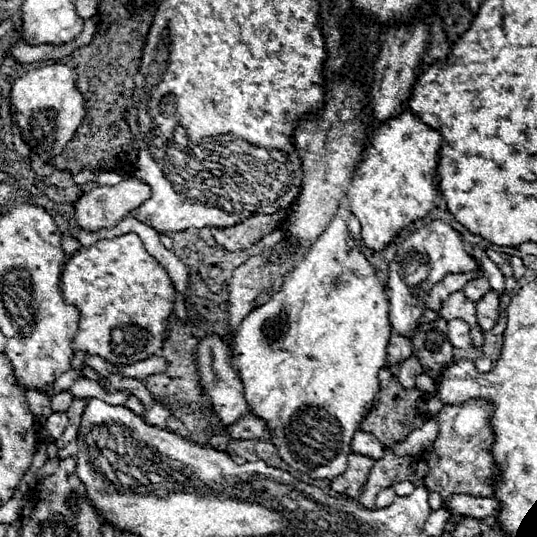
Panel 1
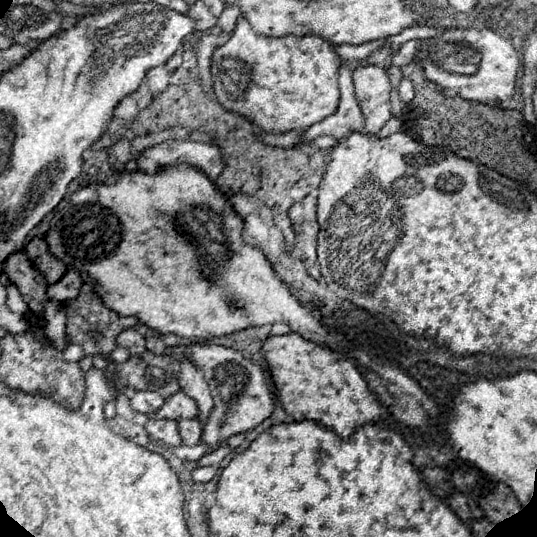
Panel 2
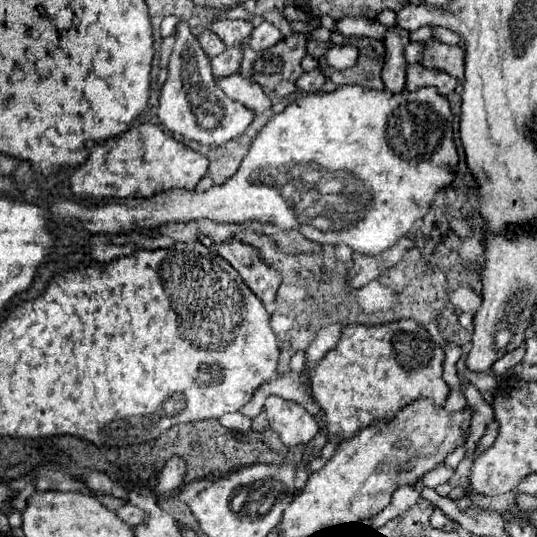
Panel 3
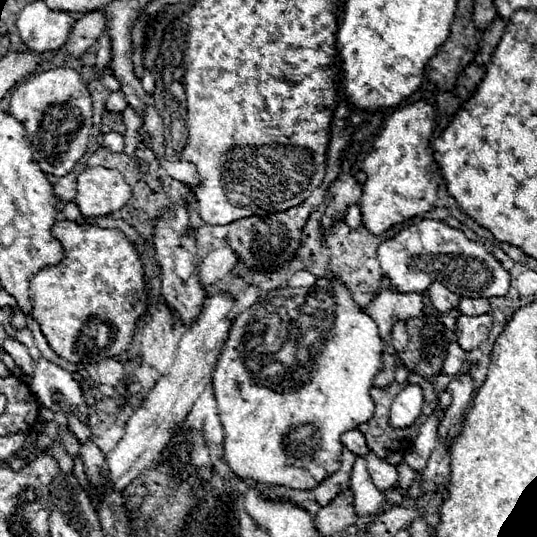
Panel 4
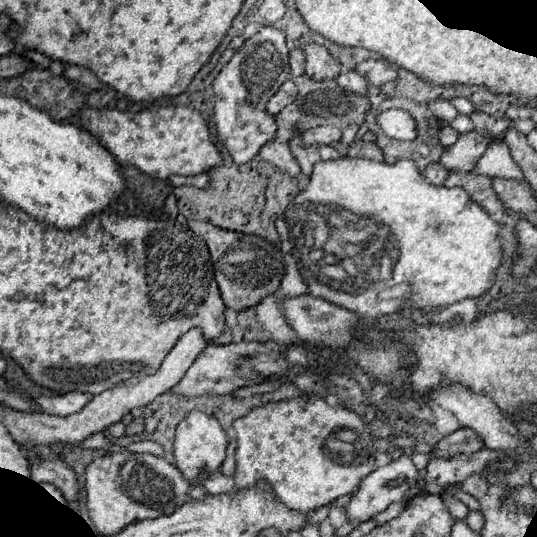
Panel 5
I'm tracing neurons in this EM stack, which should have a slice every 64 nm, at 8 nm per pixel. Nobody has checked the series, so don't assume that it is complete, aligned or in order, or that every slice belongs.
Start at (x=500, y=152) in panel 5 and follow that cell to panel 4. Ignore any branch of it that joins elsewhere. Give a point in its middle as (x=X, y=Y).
(x=368, y=500)

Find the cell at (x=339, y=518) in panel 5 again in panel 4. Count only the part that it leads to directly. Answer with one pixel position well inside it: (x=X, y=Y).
(x=24, y=336)

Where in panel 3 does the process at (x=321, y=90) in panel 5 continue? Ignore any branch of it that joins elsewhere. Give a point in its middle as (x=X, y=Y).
(x=280, y=63)

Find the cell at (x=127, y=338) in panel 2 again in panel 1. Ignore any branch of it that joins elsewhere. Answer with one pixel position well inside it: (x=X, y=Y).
(x=407, y=370)

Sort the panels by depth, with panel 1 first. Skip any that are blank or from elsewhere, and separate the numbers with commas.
1, 2, 3, 4, 5

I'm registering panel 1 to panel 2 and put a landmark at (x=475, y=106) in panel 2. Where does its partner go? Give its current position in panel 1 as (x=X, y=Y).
(x=85, y=102)

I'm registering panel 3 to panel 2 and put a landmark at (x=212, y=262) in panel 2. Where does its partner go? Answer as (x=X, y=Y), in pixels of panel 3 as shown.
(x=302, y=187)

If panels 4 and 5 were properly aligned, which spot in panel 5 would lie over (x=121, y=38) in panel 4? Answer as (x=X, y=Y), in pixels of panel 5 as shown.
(x=46, y=427)

